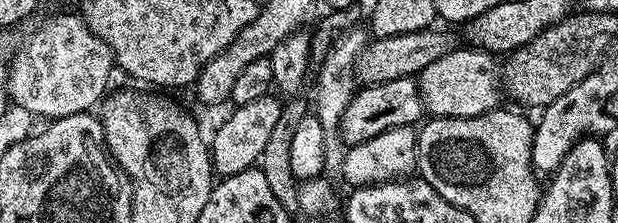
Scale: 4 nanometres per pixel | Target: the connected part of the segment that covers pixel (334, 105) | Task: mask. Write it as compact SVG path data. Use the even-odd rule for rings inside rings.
M350 28L340 34L333 42L333 47L329 49L324 64L319 67L317 76L317 106L315 102L315 113L319 124L323 124L325 133L325 169L330 175L340 175L347 149L345 141L339 133L343 112L347 112L347 106L351 104L353 95L358 89L359 82L355 77L357 62L364 54L367 45L367 34L364 29ZM365 34L366 38L365 38ZM333 173L333 174L332 174Z

